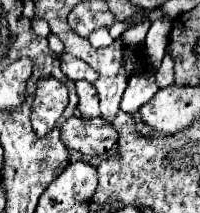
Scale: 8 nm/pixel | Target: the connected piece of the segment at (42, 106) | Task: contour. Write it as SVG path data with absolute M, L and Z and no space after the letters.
M45 77L37 81L31 125L37 137L45 137L55 127L57 119L67 107L67 91L61 81L55 77Z

